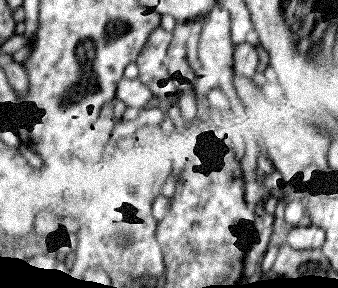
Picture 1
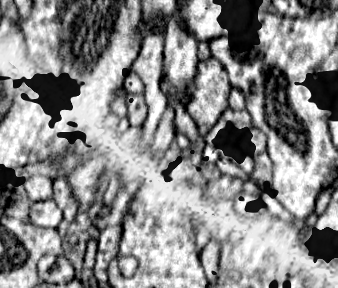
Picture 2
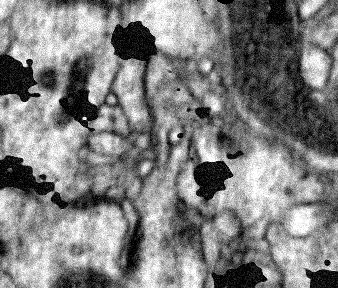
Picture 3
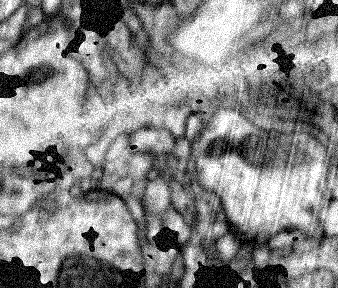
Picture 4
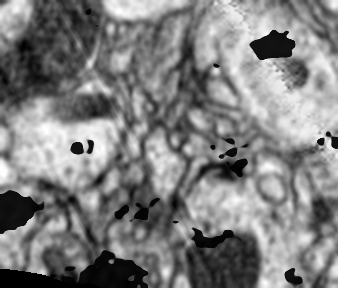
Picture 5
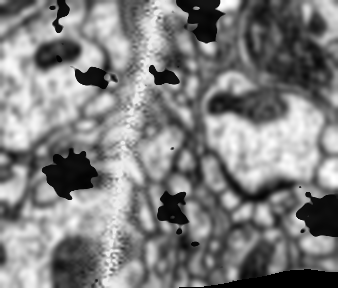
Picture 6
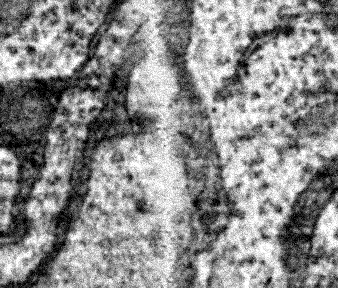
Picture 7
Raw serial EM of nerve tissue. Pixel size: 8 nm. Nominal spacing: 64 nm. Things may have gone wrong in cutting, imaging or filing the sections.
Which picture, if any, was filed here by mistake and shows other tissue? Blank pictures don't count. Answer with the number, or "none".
7

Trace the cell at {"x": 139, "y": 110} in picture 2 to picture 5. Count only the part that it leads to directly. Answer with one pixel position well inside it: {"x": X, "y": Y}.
{"x": 144, "y": 45}

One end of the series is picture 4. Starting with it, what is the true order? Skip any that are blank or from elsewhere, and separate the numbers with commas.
4, 6, 5, 3, 1, 2

